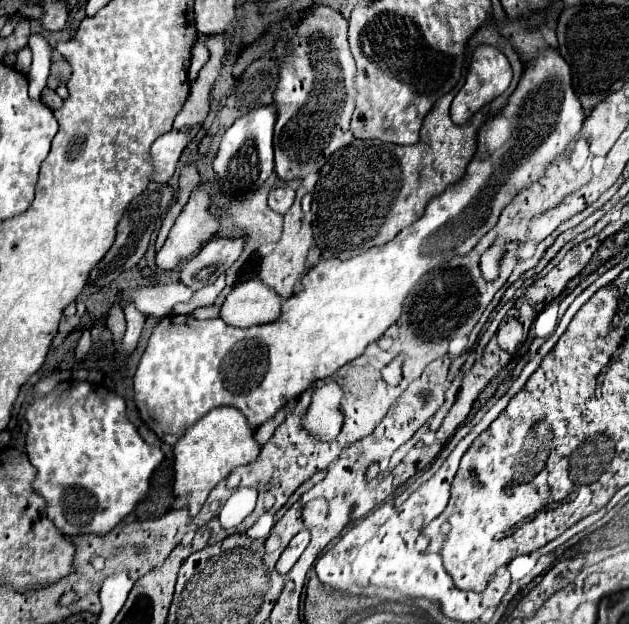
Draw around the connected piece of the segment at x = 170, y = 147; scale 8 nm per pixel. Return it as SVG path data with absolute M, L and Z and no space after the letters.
M170 130L152 144L150 156L154 162L154 172L156 172L152 180L168 182L174 176L178 158L192 138L194 138L192 130Z

